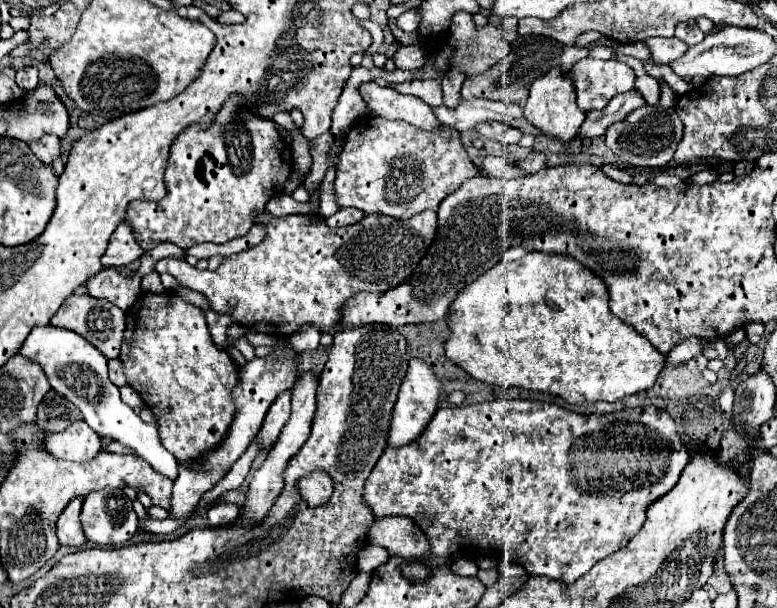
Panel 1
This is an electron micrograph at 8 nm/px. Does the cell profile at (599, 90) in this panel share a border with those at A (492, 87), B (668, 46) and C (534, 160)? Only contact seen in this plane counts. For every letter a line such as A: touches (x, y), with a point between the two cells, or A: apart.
A: touches (577, 62)
B: apart
C: apart

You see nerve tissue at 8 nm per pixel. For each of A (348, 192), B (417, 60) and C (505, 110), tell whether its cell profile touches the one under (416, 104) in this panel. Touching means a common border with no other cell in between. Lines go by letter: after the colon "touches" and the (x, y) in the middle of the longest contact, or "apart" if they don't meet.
A: touches (405, 121)
B: apart
C: touches (435, 115)

